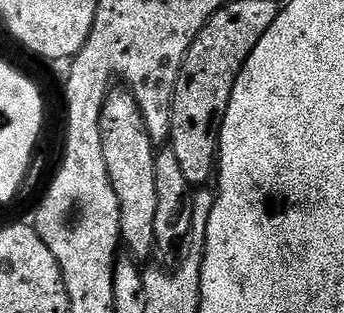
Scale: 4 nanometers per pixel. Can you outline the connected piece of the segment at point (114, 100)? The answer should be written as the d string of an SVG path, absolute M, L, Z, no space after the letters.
M111 90L106 93L106 101L102 107L100 114L100 142L104 146L104 166L108 166L108 178L112 182L112 190L116 190L116 202L120 202L120 230L122 231L122 244L125 251L133 256L139 262L145 262L150 255L155 255L156 252L156 205L158 198L156 198L156 144L152 139L149 130L146 128L146 117L143 116L140 106L138 105L138 97L134 95L133 91L122 90L126 92L117 92Z

